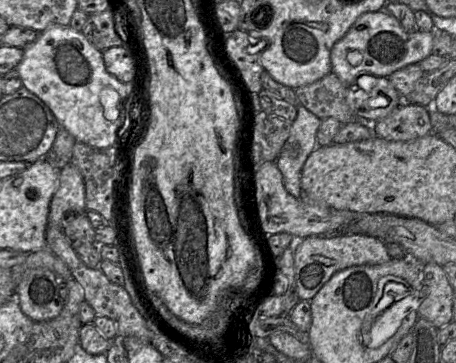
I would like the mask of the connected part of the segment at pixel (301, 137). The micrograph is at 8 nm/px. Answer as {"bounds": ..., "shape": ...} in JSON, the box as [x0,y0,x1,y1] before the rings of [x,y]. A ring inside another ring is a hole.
{"bounds":[275,104,321,197],"shape":[[[299,104],[297,116],[291,124],[291,131],[282,151],[275,160],[283,176],[284,187],[293,197],[301,194],[300,178],[304,163],[318,146],[316,133],[321,120]]]}

